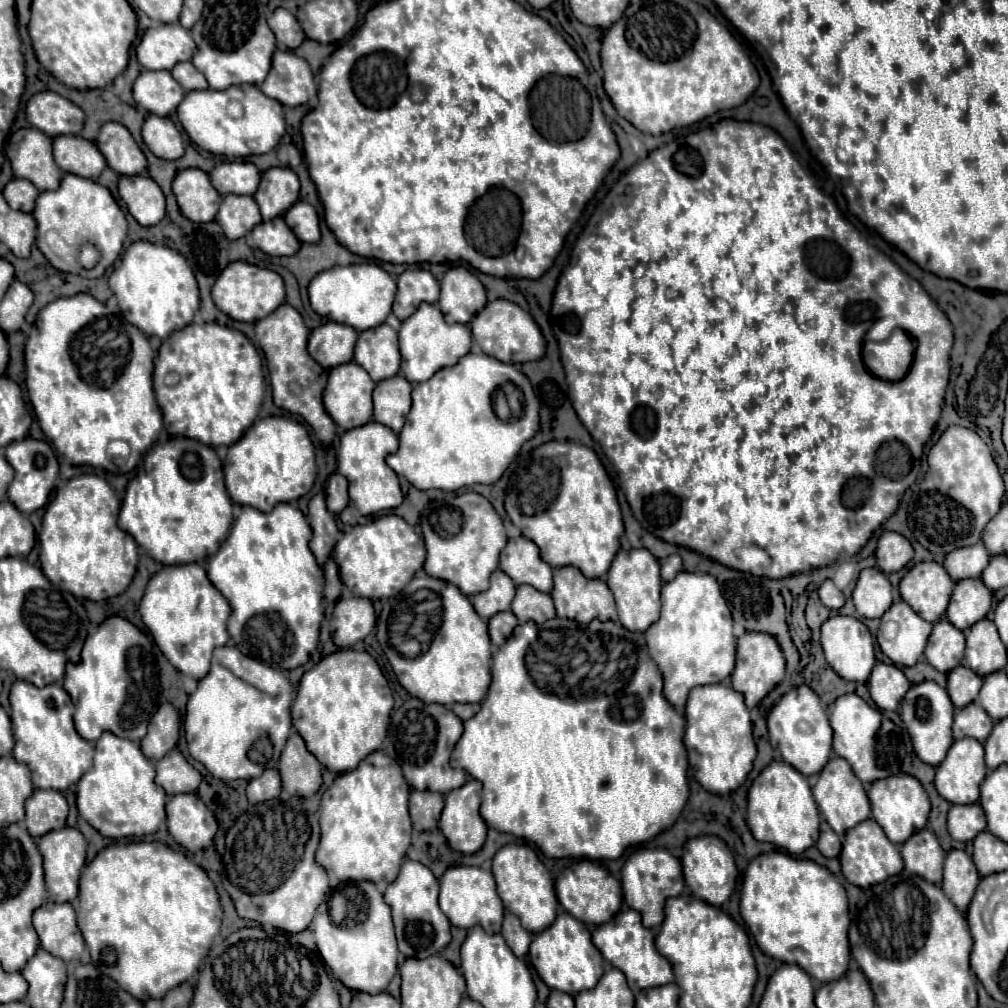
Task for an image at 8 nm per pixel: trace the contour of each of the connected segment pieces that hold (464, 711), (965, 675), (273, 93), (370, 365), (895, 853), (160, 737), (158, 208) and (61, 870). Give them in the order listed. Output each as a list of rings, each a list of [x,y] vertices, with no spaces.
[[[456,703],[456,705],[452,705],[452,711],[462,719],[462,721],[466,721],[466,719],[470,719],[476,711],[480,709],[480,705],[462,705],[462,703]]]
[[[958,667],[952,669],[948,673],[948,695],[952,699],[952,703],[962,709],[966,705],[970,705],[972,701],[976,701],[978,691],[982,687],[982,677],[978,677],[972,669],[968,667]]]
[[[280,49],[274,51],[270,73],[260,89],[286,107],[298,107],[316,97],[316,83],[308,63],[292,51]]]
[[[386,323],[378,329],[362,331],[354,349],[354,361],[364,367],[376,383],[394,377],[400,371],[398,333]]]
[[[866,819],[858,823],[856,827],[848,829],[844,835],[842,843],[842,853],[840,853],[840,863],[842,863],[842,873],[844,877],[856,885],[856,887],[872,887],[882,881],[886,881],[892,875],[898,875],[902,871],[902,857],[898,845],[894,845],[882,831],[882,827],[874,819]]]
[[[162,703],[158,707],[156,715],[152,717],[150,725],[148,725],[146,737],[140,741],[142,753],[148,759],[158,761],[170,749],[176,747],[178,737],[180,737],[180,715],[178,715],[178,709],[172,707],[170,703]]]
[[[148,175],[120,177],[118,189],[126,209],[142,227],[152,227],[164,219],[164,193]]]
[[[64,827],[54,833],[46,833],[46,837],[40,839],[38,849],[44,857],[44,877],[46,877],[46,889],[48,897],[58,903],[68,903],[78,895],[78,879],[80,869],[86,863],[86,839],[78,829]]]

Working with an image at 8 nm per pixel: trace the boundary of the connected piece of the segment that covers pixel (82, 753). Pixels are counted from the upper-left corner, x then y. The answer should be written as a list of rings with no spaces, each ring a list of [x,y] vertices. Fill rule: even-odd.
[[[16,681],[10,689],[10,719],[16,739],[14,757],[16,761],[28,763],[36,789],[64,793],[94,767],[94,747],[76,733],[72,715],[74,703],[60,683],[36,687],[28,681]]]

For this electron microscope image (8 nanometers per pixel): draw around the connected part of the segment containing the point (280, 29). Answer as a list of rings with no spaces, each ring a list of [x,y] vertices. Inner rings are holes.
[[[276,9],[272,13],[272,17],[268,19],[268,25],[274,31],[276,41],[280,45],[284,45],[286,49],[296,49],[306,39],[298,21],[296,21],[296,17],[288,9]]]

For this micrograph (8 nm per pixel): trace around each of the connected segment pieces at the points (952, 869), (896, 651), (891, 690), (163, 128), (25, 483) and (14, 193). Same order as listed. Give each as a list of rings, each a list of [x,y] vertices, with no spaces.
[[[954,849],[946,855],[942,891],[960,911],[968,909],[978,881],[980,877],[978,871],[974,869],[974,861],[970,861],[970,857],[964,851]]]
[[[906,601],[892,603],[880,619],[880,651],[896,665],[914,667],[924,657],[924,647],[932,635],[932,623],[924,621]]]
[[[876,663],[868,679],[870,697],[884,711],[896,711],[910,687],[912,685],[904,677],[904,673],[896,665],[886,665],[886,663]]]
[[[148,115],[142,125],[142,139],[158,159],[174,161],[184,155],[184,143],[180,131],[168,117]]]
[[[26,437],[24,441],[16,441],[16,443],[10,443],[6,449],[4,449],[4,457],[6,461],[14,467],[16,475],[14,475],[14,481],[10,483],[8,487],[8,499],[22,511],[22,513],[32,513],[40,507],[46,505],[48,497],[50,497],[50,491],[54,489],[56,485],[56,479],[58,479],[58,461],[56,461],[56,455],[54,451],[50,449],[50,445],[46,441],[38,441],[38,439],[32,439],[32,437]]]
[[[12,179],[6,187],[4,187],[4,197],[8,201],[8,205],[12,209],[24,211],[24,213],[32,213],[34,205],[36,205],[36,197],[38,197],[38,189],[34,189],[34,185],[30,185],[30,181],[22,181],[22,179]]]

